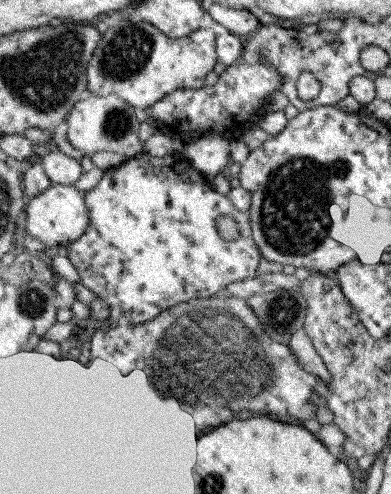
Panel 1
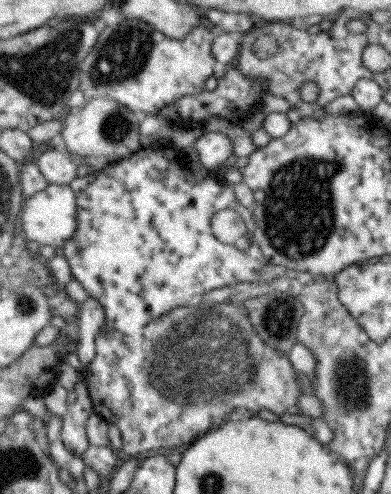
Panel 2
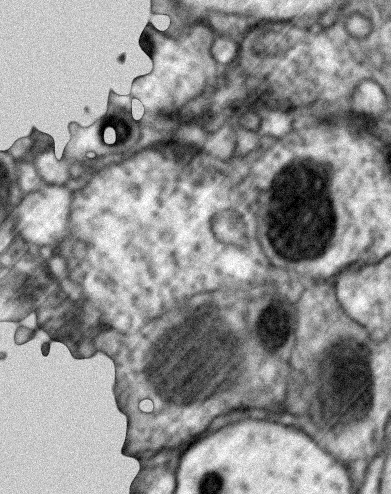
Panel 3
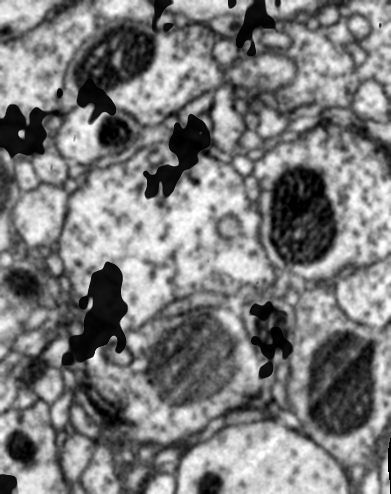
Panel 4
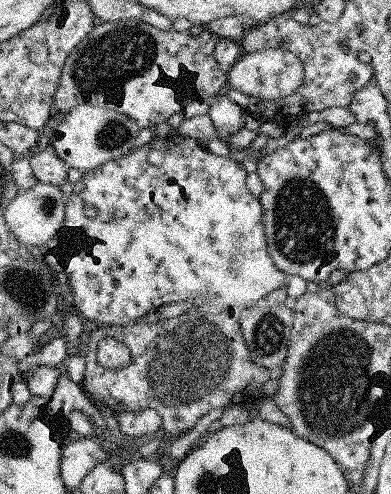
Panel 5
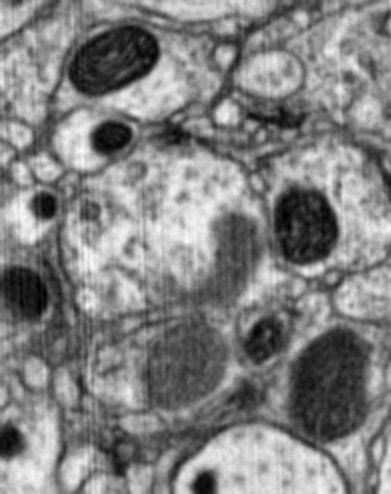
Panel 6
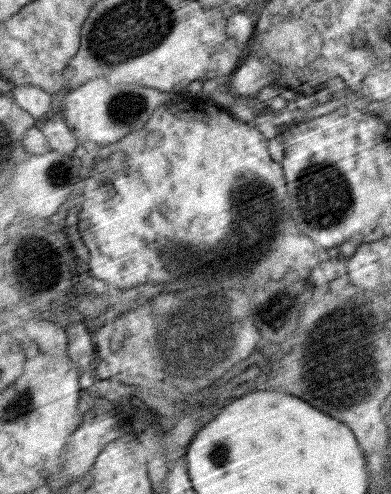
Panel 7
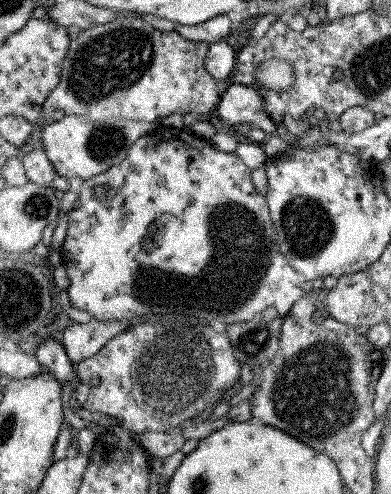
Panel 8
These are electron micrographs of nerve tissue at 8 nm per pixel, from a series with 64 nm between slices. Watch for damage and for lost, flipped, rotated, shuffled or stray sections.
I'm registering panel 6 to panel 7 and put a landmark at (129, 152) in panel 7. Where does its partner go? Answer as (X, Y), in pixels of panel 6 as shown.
(111, 183)

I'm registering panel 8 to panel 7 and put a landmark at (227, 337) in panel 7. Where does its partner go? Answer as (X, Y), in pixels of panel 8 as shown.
(210, 368)

